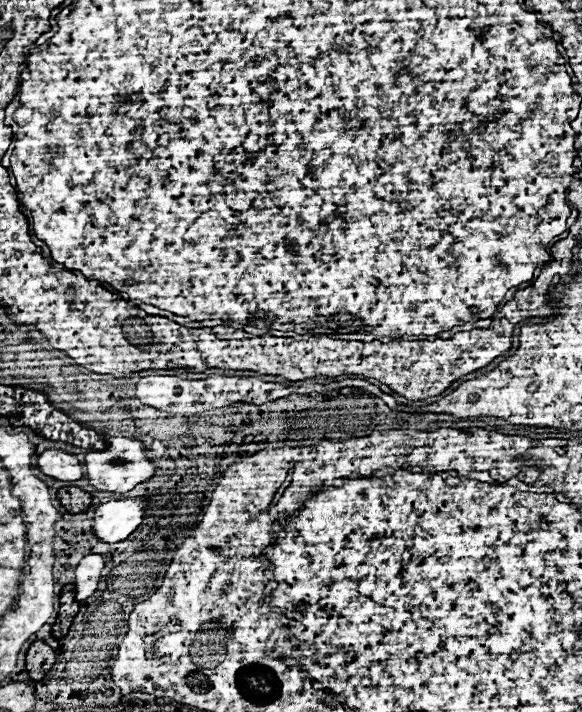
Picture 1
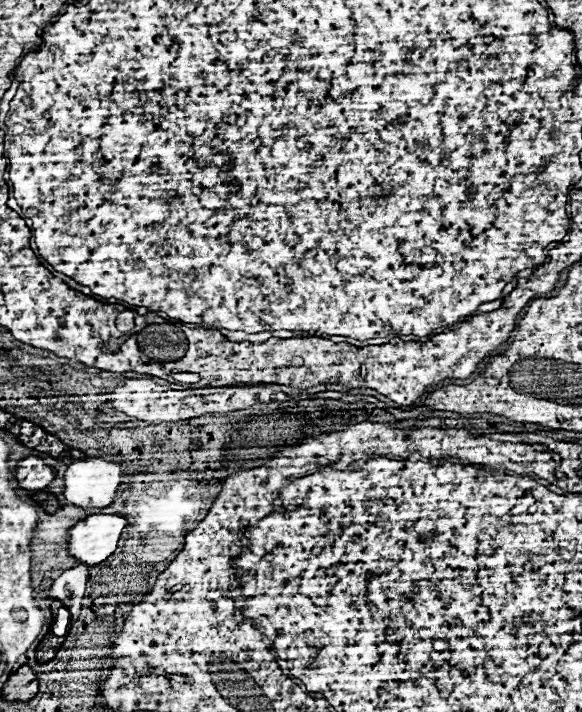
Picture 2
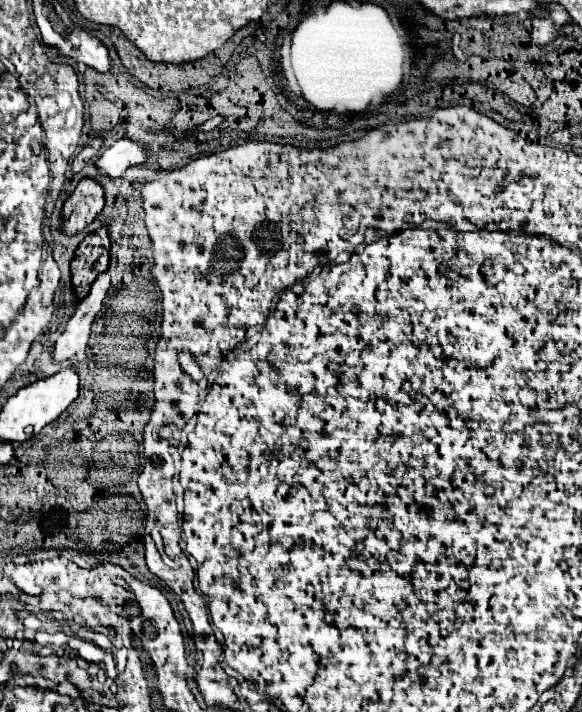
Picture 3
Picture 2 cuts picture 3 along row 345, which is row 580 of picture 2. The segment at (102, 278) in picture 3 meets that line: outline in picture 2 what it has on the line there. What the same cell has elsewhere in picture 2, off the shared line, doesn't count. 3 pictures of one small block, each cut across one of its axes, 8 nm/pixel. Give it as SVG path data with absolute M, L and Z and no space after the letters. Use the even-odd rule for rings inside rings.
M76 564L74 568L64 570L52 584L50 588L50 598L60 600L72 614L72 620L78 618L80 608L82 608L82 598L86 592L86 582L88 582L90 566L86 564Z

